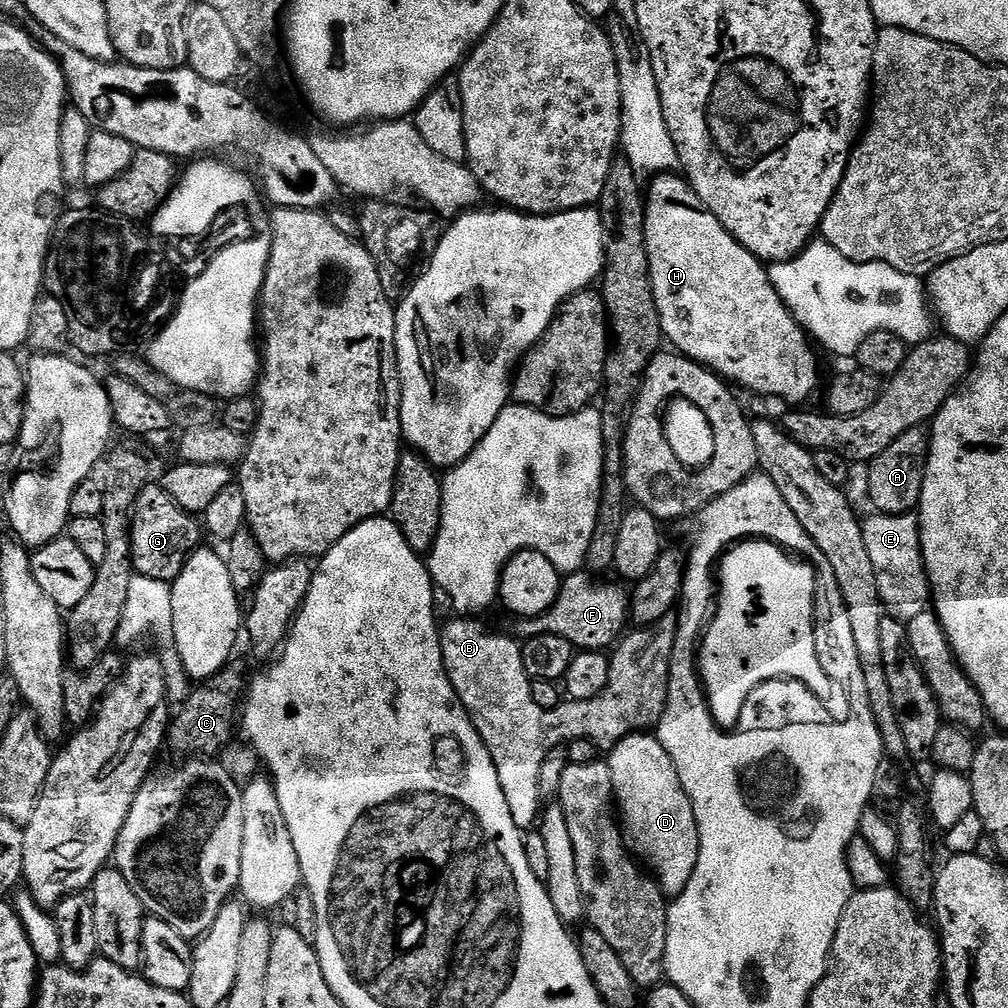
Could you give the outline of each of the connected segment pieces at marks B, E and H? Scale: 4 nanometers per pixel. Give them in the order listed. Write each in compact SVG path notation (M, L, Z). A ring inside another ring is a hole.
M675 615L662 618L658 623L652 624L648 628L636 628L635 630L629 631L627 635L615 645L614 651L611 653L608 661L608 681L604 689L601 690L595 698L592 700L568 700L567 702L561 702L554 710L542 710L542 706L538 706L538 702L534 702L534 698L532 697L532 681L529 680L526 670L522 666L521 645L517 643L511 635L509 635L510 637L499 636L498 633L491 632L486 625L479 624L479 622L476 621L479 619L476 618L456 619L460 620L452 620L448 625L443 625L443 627L440 628L440 645L444 651L444 668L448 672L450 682L454 686L454 690L458 694L462 706L468 712L468 717L472 719L472 725L478 730L482 742L486 746L486 750L490 750L490 758L498 770L498 782L502 786L502 794L506 794L506 806L510 806L510 814L514 814L514 822L521 830L531 829L533 825L537 823L538 815L541 813L542 797L539 792L539 770L542 769L543 759L546 758L546 754L551 748L556 745L563 745L567 738L568 740L590 740L595 743L597 749L608 750L622 738L631 736L634 732L644 732L645 730L655 729L656 725L660 723L660 719L664 713L664 703L668 697L668 672L672 668L672 651L674 650L676 630L678 627L678 620Z
M913 513L864 516L862 538L866 538L866 551L878 578L878 594L885 613L891 619L907 622L918 614L929 611L930 589L924 555L920 549L920 521Z
M660 174L653 180L656 181L646 188L644 233L663 339L667 343L669 340L673 344L669 345L679 355L701 364L737 389L745 388L760 396L784 396L788 406L803 405L800 403L810 399L820 384L820 360L816 357L817 349L810 343L809 334L796 323L774 290L767 267L754 254L747 252L724 229L722 222L714 218L714 214L710 214L683 175Z

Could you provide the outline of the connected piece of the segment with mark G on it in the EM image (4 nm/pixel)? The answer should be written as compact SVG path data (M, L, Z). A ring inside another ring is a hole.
M150 482L142 490L142 494L136 500L136 506L132 510L132 566L137 576L154 578L155 580L176 581L184 564L191 558L192 552L201 547L200 532L202 536L202 524L193 513L179 508L162 490L159 483Z

